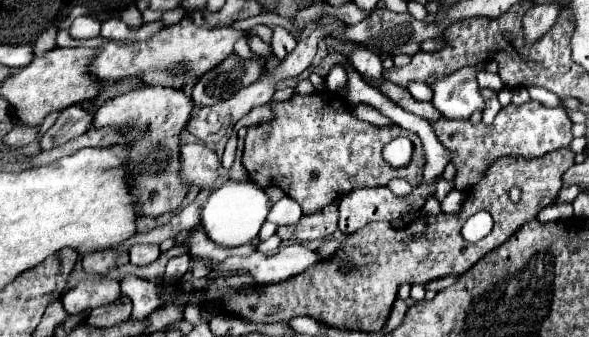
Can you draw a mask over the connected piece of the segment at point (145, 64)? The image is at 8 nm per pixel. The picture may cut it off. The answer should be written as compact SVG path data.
M182 18L178 24L154 34L148 42L134 46L116 46L112 42L98 48L98 56L90 64L90 74L100 80L120 80L138 76L144 84L162 84L170 88L192 88L196 80L208 70L216 68L228 54L234 52L234 42L244 36L230 26L200 28L190 18Z

